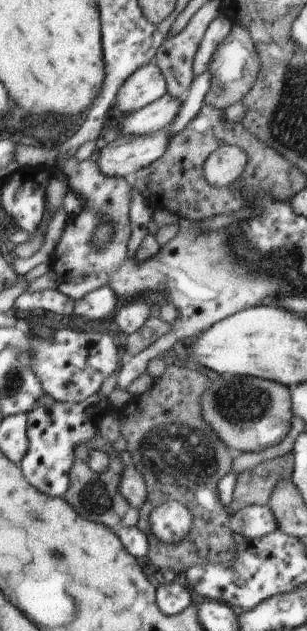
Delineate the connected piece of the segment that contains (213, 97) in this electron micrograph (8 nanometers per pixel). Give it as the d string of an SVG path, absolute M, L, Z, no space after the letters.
M235 24L232 27L232 33L228 34L226 40L219 45L219 49L212 57L209 67L212 80L211 89L205 98L206 105L224 110L225 107L242 101L255 87L262 67L262 59L249 30L244 26Z

